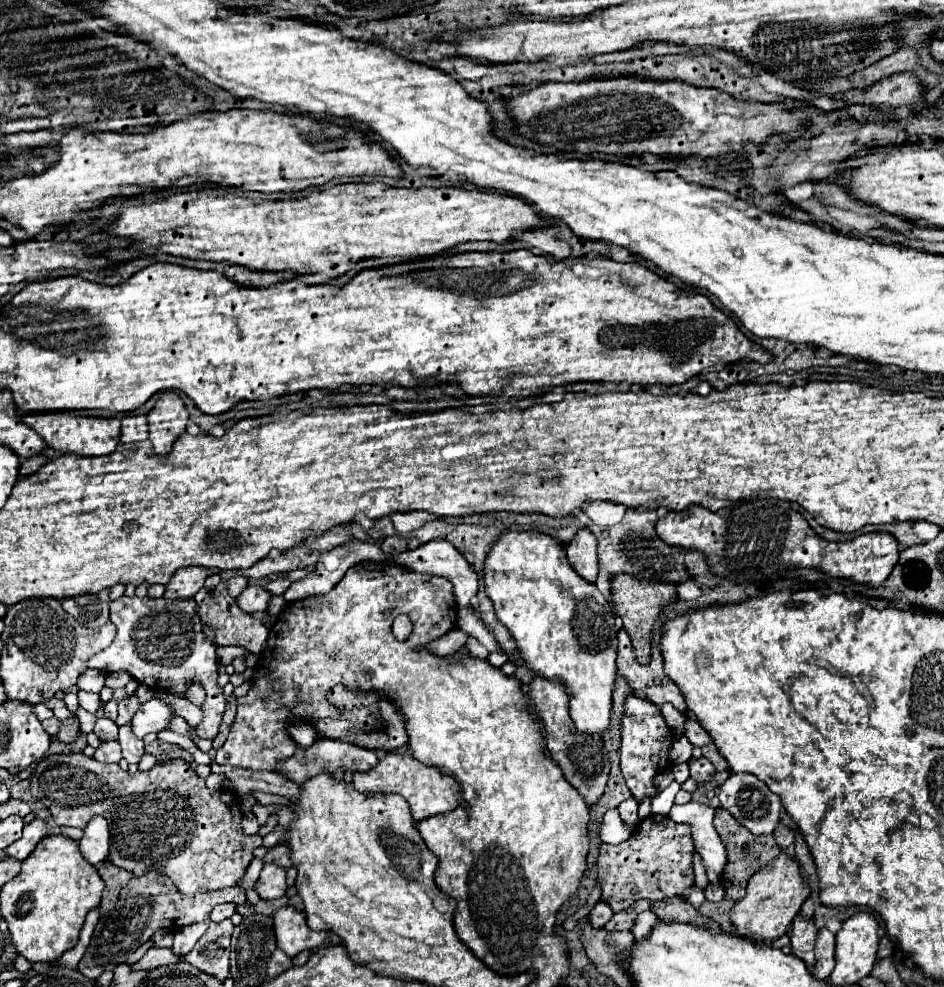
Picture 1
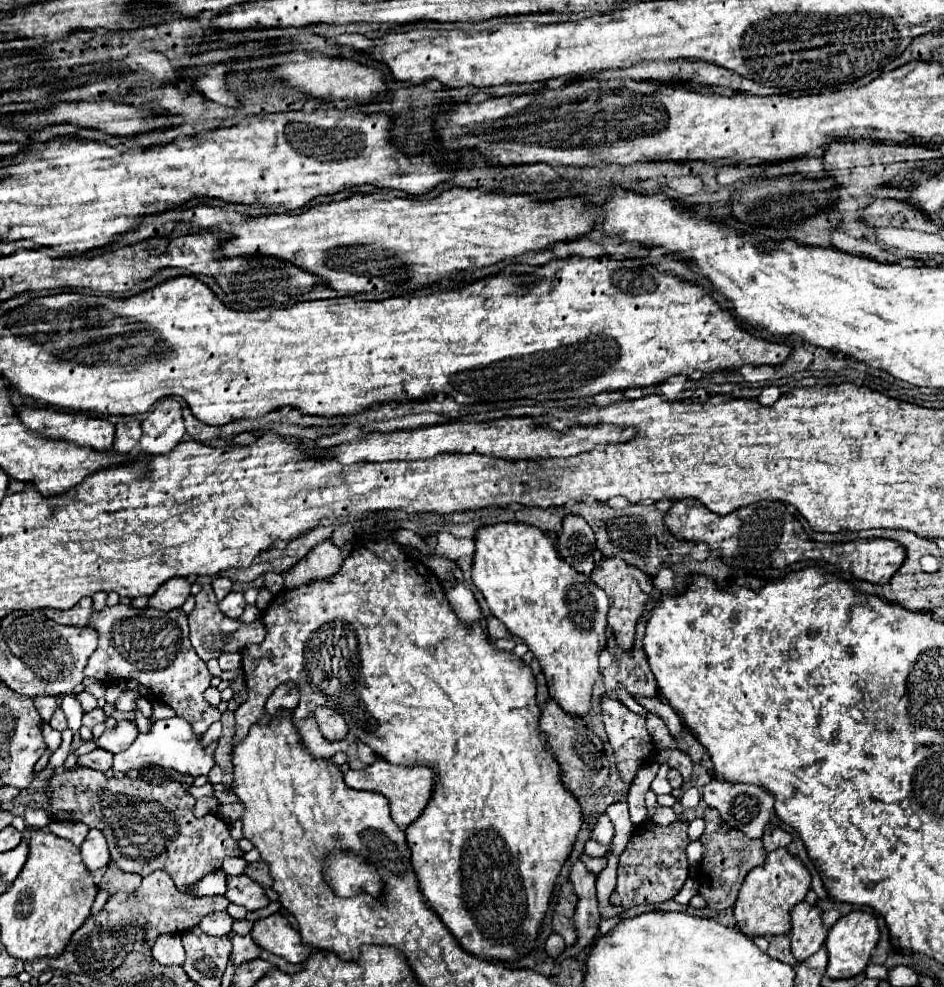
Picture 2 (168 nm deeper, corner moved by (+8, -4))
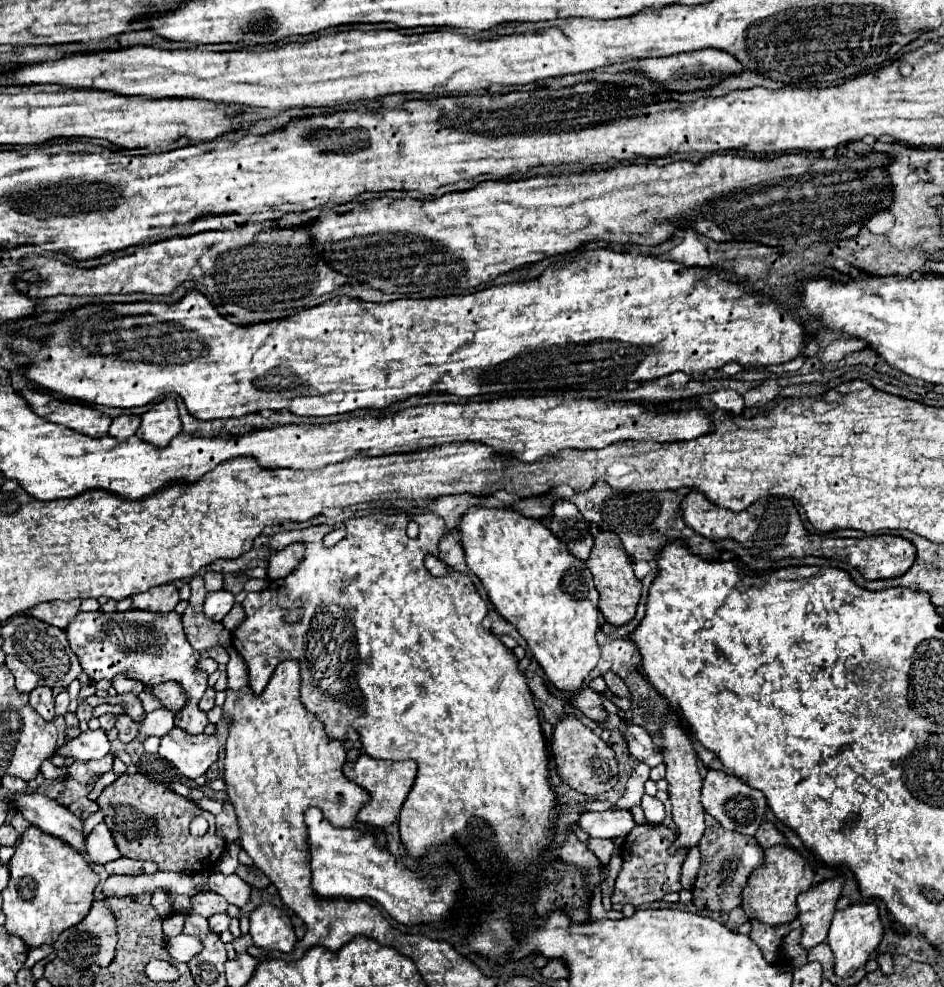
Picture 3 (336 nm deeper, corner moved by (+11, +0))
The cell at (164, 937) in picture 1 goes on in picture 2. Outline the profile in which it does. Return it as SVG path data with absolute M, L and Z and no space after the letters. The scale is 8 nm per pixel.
M161 935L153 945L153 957L161 965L183 965L185 949L181 945L181 935Z

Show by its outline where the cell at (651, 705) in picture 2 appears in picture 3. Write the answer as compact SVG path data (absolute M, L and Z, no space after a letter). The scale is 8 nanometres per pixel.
M604 673L604 681L606 681L608 689L610 689L614 695L618 695L618 697L630 697L630 699L632 699L632 693L630 693L628 685L626 685L620 677L616 677L614 673Z

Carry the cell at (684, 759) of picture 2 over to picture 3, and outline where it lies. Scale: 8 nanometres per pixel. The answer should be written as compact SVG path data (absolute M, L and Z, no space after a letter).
M608 715L606 721L600 723L602 727L606 729L616 729L620 731L626 741L628 741L628 749L630 749L630 755L636 757L638 761L644 761L646 765L654 767L658 763L662 763L662 749L658 749L654 743L652 743L652 737L646 733L644 727L636 725L636 723L628 723L626 719L618 717L618 715Z

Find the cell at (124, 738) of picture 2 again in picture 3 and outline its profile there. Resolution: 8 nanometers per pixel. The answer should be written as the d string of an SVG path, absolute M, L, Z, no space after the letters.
M84 731L78 737L64 743L58 753L62 757L74 757L74 759L102 759L110 751L110 739L106 737L106 731Z

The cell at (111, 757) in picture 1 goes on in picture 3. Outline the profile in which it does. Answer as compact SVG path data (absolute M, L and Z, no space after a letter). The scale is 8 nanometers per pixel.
M104 755L102 759L92 759L92 761L74 761L68 767L68 775L80 783L92 783L94 777L104 775L106 771L112 769L112 755Z

